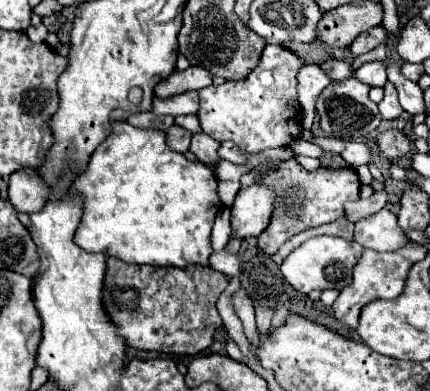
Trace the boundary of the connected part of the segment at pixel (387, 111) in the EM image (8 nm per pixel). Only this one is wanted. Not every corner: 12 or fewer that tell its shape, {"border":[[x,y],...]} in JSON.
{"border":[[390,82],[378,104],[384,120],[394,120],[404,112]]}

